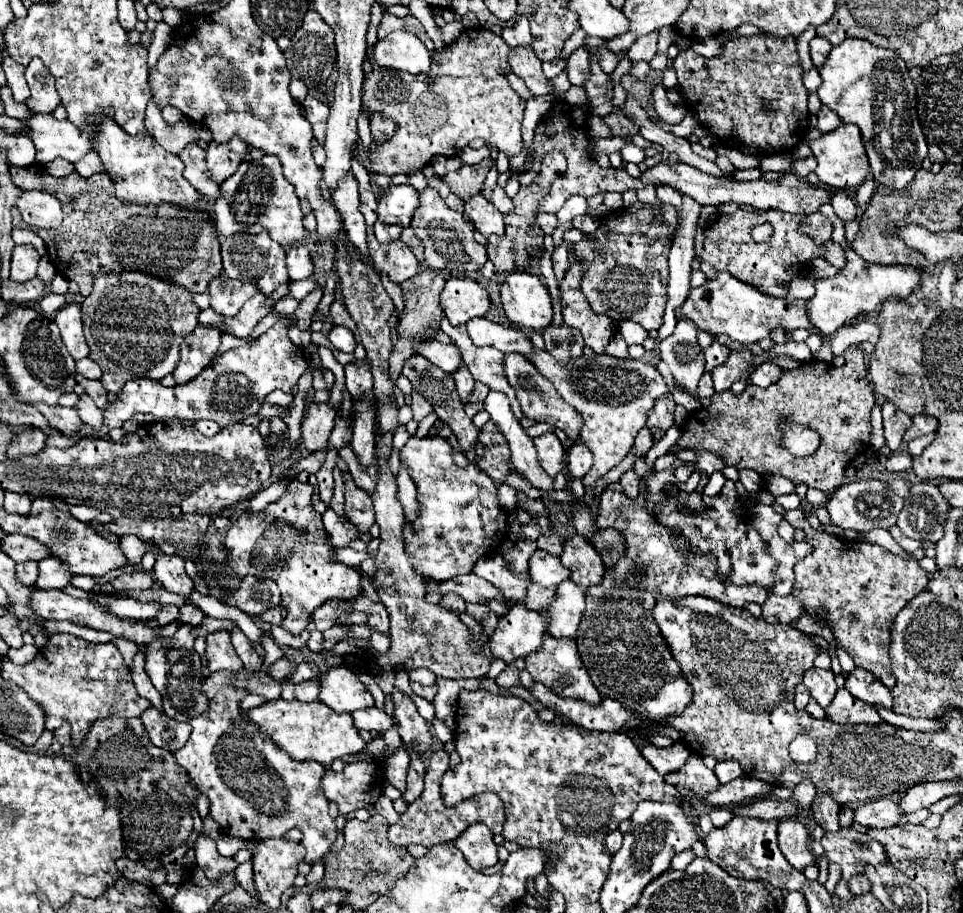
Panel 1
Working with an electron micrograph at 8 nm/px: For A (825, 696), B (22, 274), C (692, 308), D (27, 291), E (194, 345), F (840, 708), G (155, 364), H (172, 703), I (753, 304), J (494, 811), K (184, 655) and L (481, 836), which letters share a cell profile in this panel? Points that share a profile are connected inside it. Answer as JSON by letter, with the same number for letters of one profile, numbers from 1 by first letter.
{"A":1,"B":2,"C":3,"D":4,"E":5,"F":6,"G":7,"H":8,"I":3,"J":9,"K":8,"L":10}

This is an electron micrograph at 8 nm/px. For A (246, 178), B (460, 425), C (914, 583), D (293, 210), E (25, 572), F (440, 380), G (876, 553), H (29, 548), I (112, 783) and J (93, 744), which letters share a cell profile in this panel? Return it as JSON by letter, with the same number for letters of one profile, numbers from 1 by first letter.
{"A":1,"B":2,"C":3,"D":1,"E":4,"F":2,"G":3,"H":5,"I":6,"J":6}

